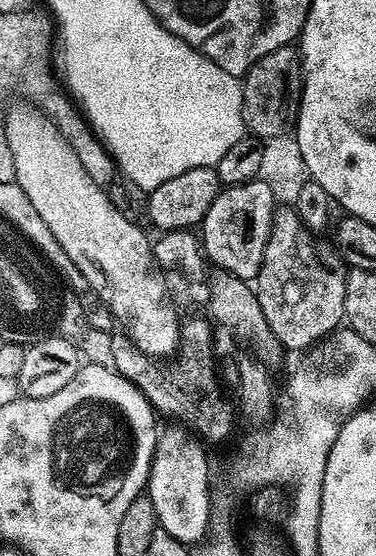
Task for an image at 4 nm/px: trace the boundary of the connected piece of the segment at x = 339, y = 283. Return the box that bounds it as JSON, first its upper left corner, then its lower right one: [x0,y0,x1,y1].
[256,217,346,352]

